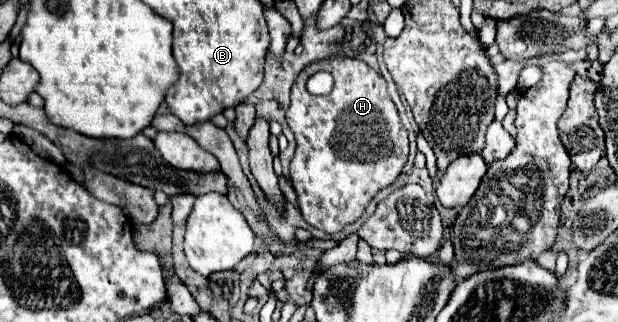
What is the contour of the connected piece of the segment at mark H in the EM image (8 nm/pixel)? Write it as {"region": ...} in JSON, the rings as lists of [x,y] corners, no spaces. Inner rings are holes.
{"region":[[[338,55],[310,63],[292,85],[292,105],[286,113],[286,121],[298,143],[296,155],[290,163],[290,181],[298,195],[298,207],[310,225],[326,233],[338,233],[354,223],[372,197],[396,181],[408,157],[408,133],[386,91],[386,79],[358,57]],[[318,71],[330,71],[334,77],[334,89],[324,97],[306,91],[308,77]]]}

